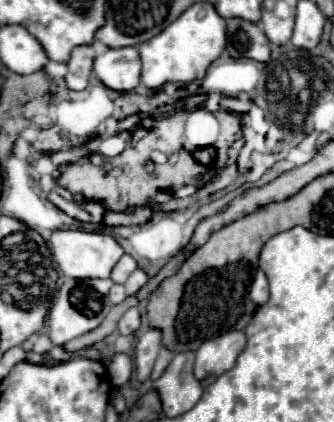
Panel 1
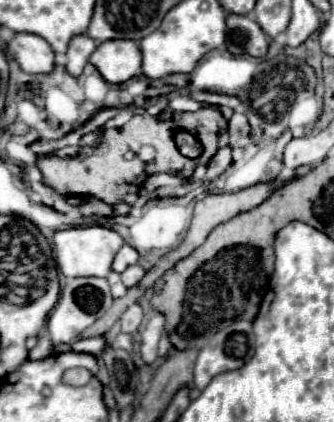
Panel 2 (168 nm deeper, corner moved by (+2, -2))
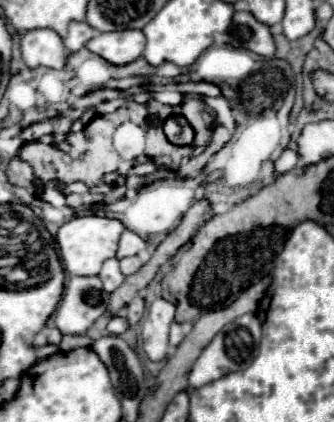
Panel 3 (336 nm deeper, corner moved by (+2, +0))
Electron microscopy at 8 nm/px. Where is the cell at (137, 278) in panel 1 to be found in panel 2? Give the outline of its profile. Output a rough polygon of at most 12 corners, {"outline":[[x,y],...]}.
{"outline":[[140,265],[122,273],[126,287],[136,287],[146,271]]}

